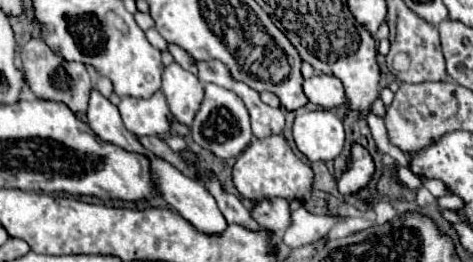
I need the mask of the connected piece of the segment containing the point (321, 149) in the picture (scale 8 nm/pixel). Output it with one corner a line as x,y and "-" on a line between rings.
303,109
295,113
293,139
297,149
311,161
333,161
345,145
343,123
331,111

